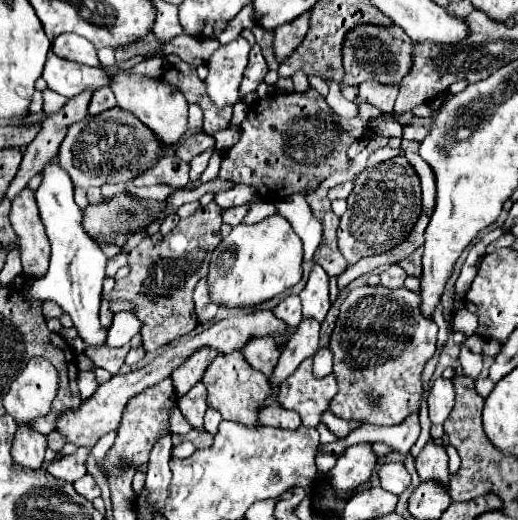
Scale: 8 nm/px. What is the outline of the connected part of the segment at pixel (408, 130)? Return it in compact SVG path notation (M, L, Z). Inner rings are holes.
M403 125L403 139L409 141L421 141L427 135L427 129L417 127L417 125Z

